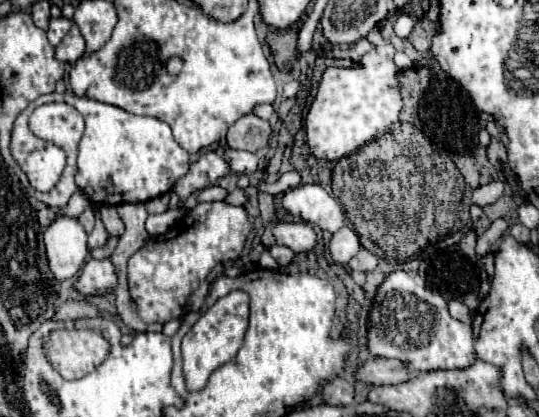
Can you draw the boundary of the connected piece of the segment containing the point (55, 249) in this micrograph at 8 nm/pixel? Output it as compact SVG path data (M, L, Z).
M77 191L67 207L59 211L59 217L45 229L45 247L47 259L53 267L53 275L57 281L71 279L79 269L87 251L87 233L83 231L81 223L77 221L79 213L89 207L91 201L85 197L83 191Z

